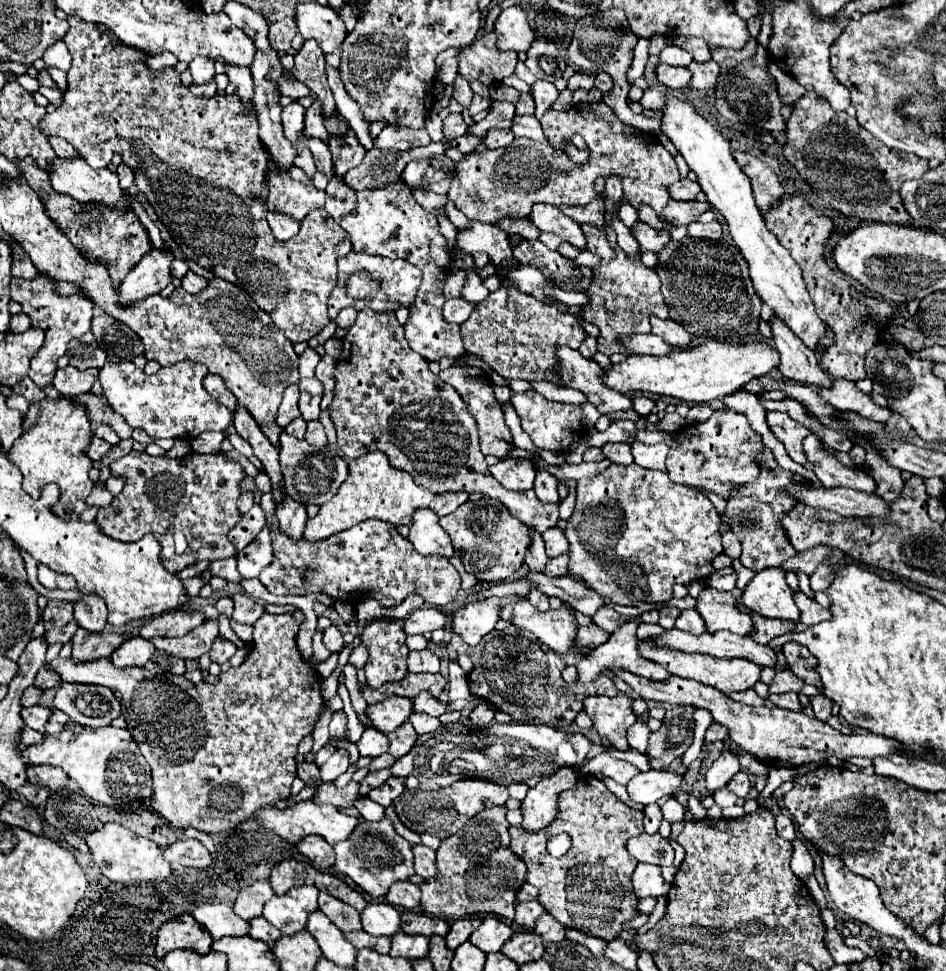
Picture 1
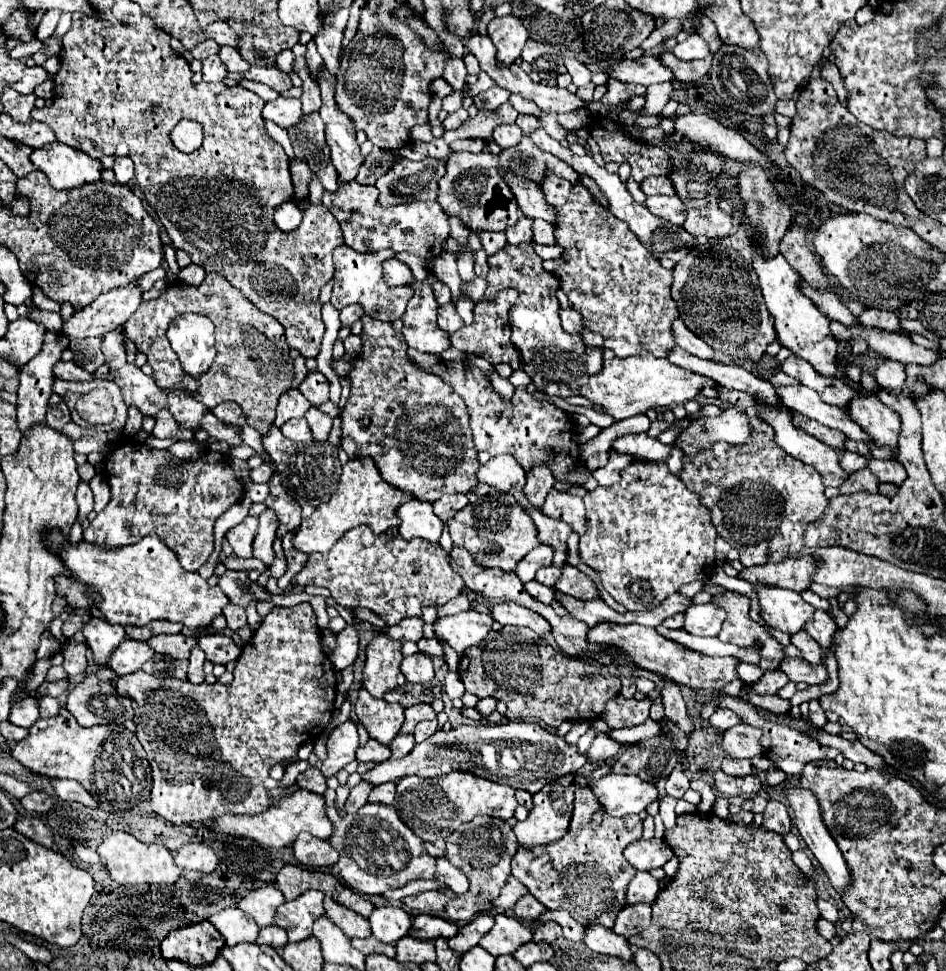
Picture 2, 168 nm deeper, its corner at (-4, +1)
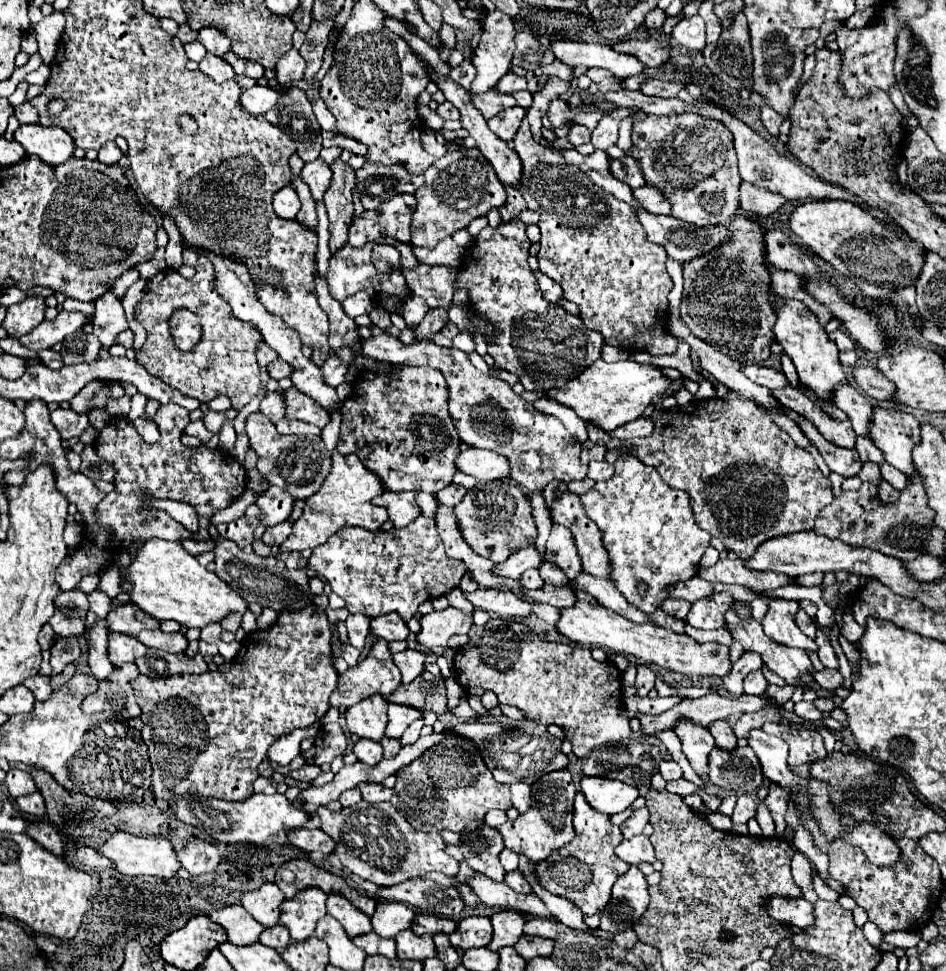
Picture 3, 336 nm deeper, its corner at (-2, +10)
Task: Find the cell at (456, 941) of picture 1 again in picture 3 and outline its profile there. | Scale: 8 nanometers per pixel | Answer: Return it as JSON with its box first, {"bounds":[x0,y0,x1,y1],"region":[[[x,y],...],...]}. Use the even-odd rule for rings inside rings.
{"bounds":[450,917,492,949],"region":[[[466,917],[458,923],[458,929],[450,935],[450,943],[456,949],[486,947],[492,941],[492,923],[488,917]]]}

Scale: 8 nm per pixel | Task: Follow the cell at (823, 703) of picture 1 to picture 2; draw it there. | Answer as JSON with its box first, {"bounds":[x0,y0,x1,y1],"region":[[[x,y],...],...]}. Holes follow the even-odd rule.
{"bounds":[810,700,828,726],"region":[[[810,700],[810,722],[812,724],[816,724],[816,726],[824,726],[826,722],[828,722],[828,718],[826,718],[826,712],[824,712],[824,708],[820,706],[820,702],[818,700]]]}

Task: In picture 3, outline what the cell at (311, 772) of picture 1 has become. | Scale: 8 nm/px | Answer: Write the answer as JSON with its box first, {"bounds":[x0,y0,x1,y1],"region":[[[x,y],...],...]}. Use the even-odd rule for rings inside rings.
{"bounds":[290,765,320,783],"region":[[[304,765],[304,767],[296,769],[296,771],[292,771],[290,775],[292,775],[294,779],[302,781],[302,783],[310,783],[312,779],[316,779],[316,777],[320,775],[320,767],[316,767],[316,765]]]}

